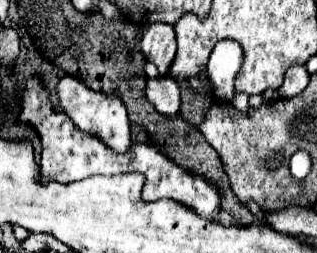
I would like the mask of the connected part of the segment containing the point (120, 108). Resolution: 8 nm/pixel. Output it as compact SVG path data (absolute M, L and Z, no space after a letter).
M63 75L61 81L55 87L59 107L63 113L71 117L75 127L83 133L95 135L99 141L103 141L107 147L111 147L117 153L129 153L131 149L131 137L129 137L129 117L125 103L121 101L119 95L115 93L103 93L103 91L93 91L85 85L83 79L75 75Z

